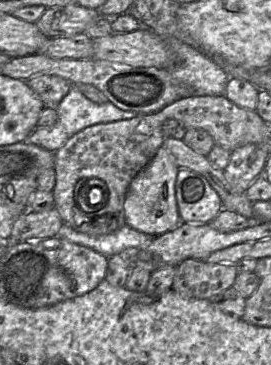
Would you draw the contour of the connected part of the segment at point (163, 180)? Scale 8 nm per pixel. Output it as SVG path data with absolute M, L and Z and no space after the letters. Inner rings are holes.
M161 146L149 164L133 178L128 188L124 215L129 227L156 237L180 224L175 190L179 169L169 152Z

